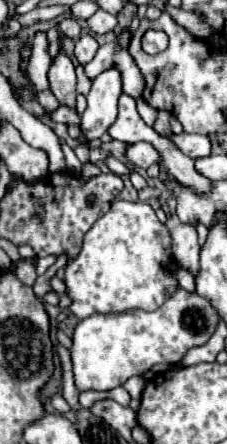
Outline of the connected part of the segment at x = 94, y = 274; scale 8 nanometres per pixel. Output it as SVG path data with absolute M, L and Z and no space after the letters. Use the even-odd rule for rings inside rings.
M113 200L111 210L85 234L79 256L65 268L67 294L73 300L69 310L77 318L133 308L155 310L177 288L175 278L165 274L167 264L173 264L171 236L167 226L157 220L155 210L147 202Z

